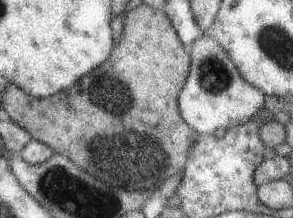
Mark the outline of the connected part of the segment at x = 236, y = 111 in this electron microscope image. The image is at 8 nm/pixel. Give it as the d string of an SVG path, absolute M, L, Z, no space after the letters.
M203 33L197 40L193 41L190 48L190 66L187 82L179 93L178 109L181 112L181 118L199 135L213 135L217 128L226 128L229 130L234 126L246 123L253 119L263 108L265 95L261 90L249 84L237 70L231 57L219 46L213 37Z

